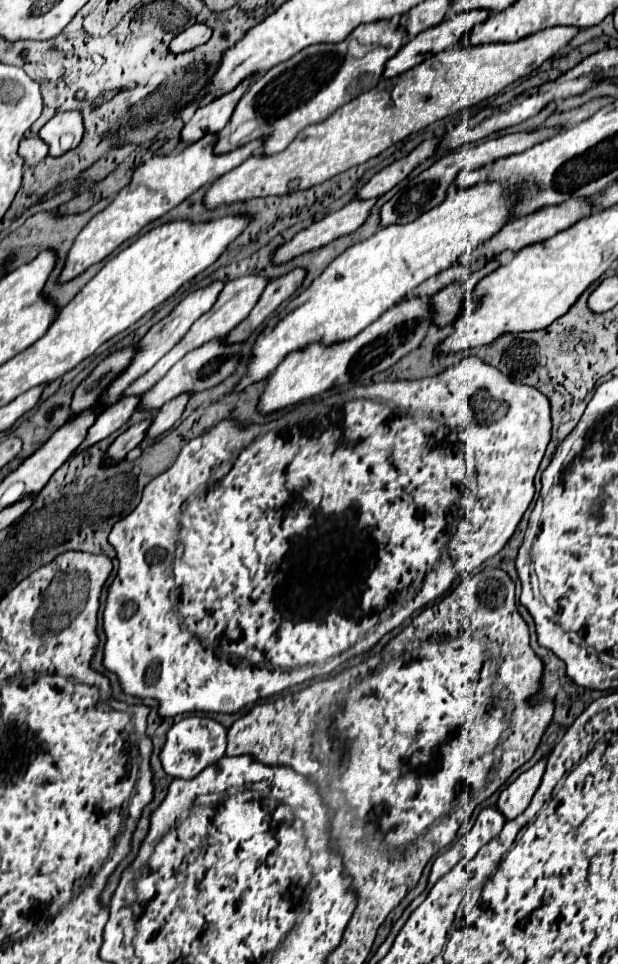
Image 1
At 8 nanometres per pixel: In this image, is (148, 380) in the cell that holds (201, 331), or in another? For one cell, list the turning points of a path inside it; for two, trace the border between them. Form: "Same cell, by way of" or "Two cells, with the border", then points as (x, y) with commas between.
Same cell, by way of (176, 354)

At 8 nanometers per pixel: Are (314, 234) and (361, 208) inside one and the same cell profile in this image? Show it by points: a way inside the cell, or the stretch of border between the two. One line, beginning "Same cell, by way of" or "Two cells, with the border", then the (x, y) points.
Same cell, by way of (337, 216)

